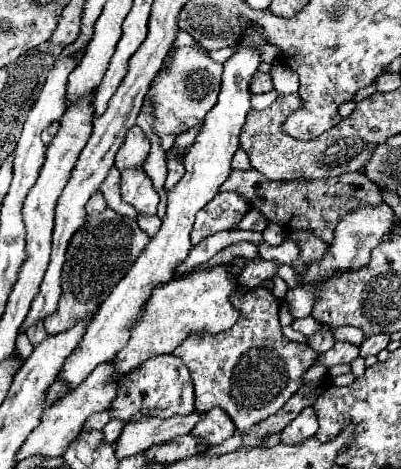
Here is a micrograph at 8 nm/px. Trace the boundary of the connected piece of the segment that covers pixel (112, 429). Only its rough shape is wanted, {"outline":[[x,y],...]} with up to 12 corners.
{"outline":[[111,418],[103,428],[103,444],[115,444],[123,432],[123,424]]}

